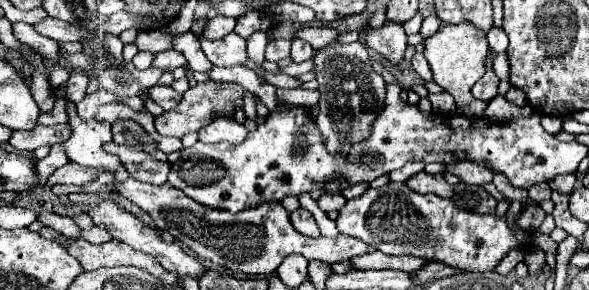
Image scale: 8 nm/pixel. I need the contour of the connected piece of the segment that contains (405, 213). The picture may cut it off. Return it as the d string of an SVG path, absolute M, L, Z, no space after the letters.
M387 183L383 187L369 189L365 195L361 195L357 199L351 199L339 211L337 229L339 229L339 233L357 237L357 239L365 241L367 245L371 245L373 249L379 249L387 255L413 255L413 257L425 259L427 263L431 263L431 261L445 263L457 271L461 269L461 271L485 273L485 271L493 271L511 249L519 247L519 249L529 251L531 247L535 247L535 237L517 225L519 217L521 217L521 213L517 213L513 225L509 225L507 217L469 213L469 211L459 209L451 199L443 199L433 193L421 195L417 191L411 191L405 183Z

